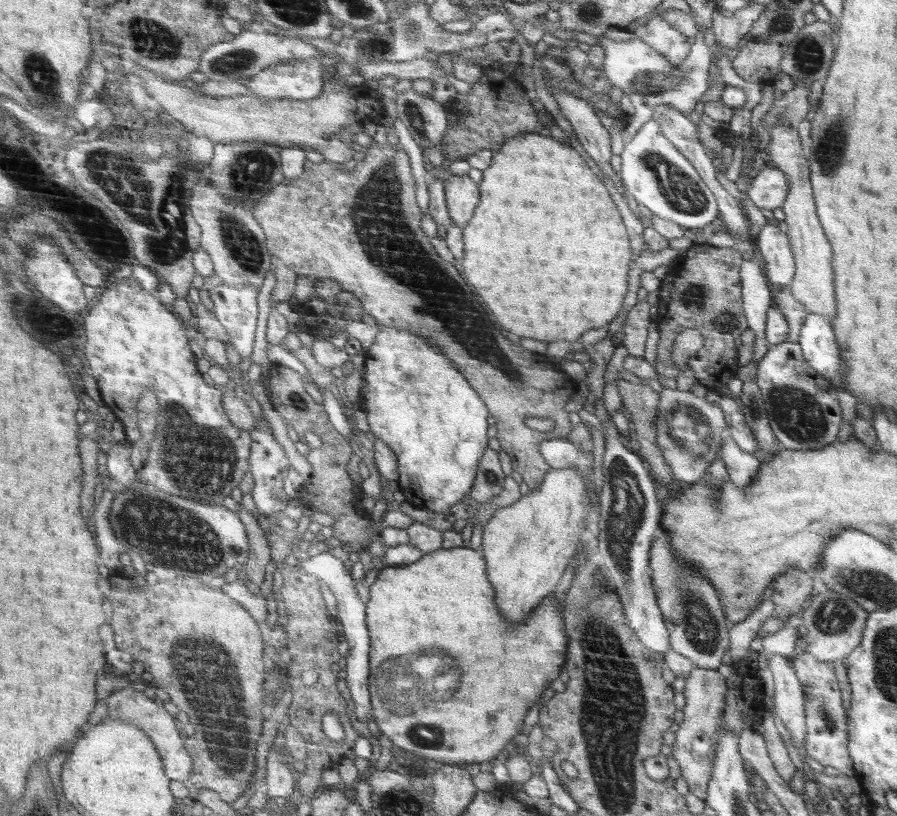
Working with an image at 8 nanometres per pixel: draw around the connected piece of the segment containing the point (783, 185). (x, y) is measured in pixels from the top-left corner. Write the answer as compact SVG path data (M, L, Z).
M759 164L748 182L746 193L758 209L773 211L782 207L789 191L786 173L779 168Z

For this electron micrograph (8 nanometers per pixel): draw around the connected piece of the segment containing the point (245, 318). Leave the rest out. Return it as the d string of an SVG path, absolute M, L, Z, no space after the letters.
M222 283L210 290L216 305L215 316L227 329L230 340L241 356L245 369L251 364L254 332L258 316L258 290L246 286Z

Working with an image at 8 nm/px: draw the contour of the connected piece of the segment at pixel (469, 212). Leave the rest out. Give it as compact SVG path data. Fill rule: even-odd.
M466 174L443 177L443 185L449 216L456 226L463 229L472 220L479 206L479 186L476 186Z

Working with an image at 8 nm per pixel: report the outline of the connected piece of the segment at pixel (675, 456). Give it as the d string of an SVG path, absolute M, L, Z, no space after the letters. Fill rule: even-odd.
M663 387L659 392L658 416L654 419L654 429L658 433L656 443L666 459L672 475L685 483L700 482L713 465L714 458L724 442L728 421L719 404L705 398L696 397L691 391L680 391Z

